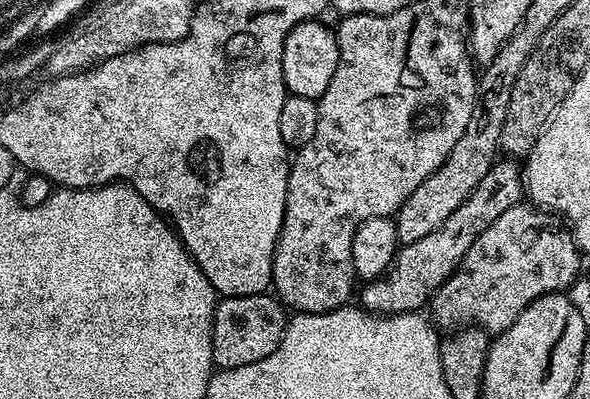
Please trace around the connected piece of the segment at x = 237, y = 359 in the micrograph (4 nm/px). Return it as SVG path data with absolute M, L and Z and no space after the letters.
M264 291L240 297L223 297L215 306L213 319L213 359L219 369L241 367L245 363L257 363L265 355L273 355L283 342L289 313L278 296Z

